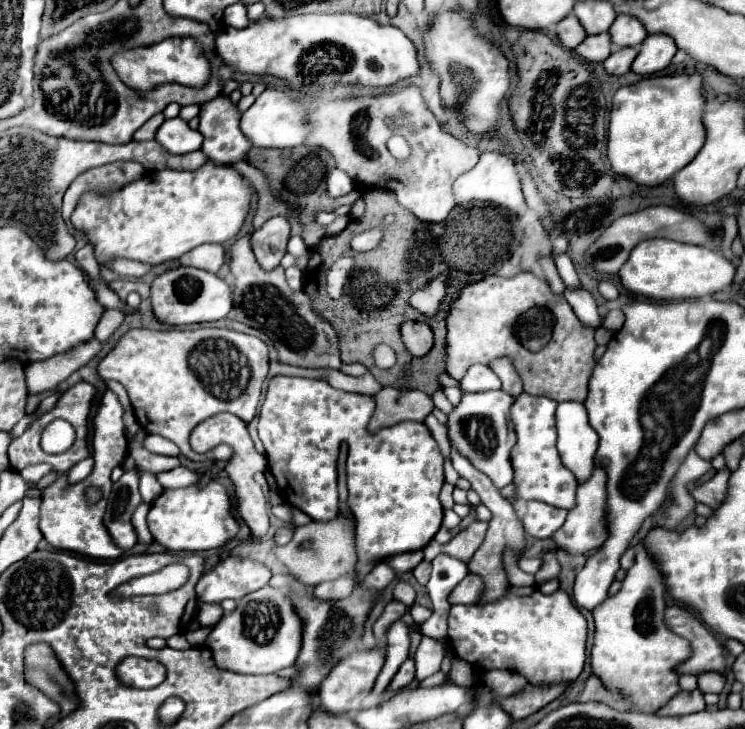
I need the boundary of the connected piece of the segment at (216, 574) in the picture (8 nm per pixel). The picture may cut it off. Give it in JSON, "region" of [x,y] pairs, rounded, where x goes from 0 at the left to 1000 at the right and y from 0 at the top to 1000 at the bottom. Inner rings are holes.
{"region":[[[306,764],[298,767],[282,786],[271,789],[263,802],[263,816],[274,827],[298,827],[301,822],[325,822],[333,813],[354,805],[365,786],[357,775]]]}

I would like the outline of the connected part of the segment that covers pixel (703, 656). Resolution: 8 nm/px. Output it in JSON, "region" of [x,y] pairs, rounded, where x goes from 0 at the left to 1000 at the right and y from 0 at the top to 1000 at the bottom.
{"region":[[[902,830],[891,838],[891,855],[902,868],[918,874],[929,885],[929,901],[907,912],[907,923],[937,926],[942,920],[972,923],[972,890],[964,877],[918,833]]]}

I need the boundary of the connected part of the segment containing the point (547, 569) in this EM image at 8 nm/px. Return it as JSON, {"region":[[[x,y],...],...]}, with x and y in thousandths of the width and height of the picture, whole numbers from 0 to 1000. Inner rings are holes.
{"region":[[[736,756],[730,764],[728,764],[730,775],[728,781],[719,786],[719,797],[733,797],[733,794],[741,794],[741,791],[749,791],[749,783],[752,783],[752,775],[746,772],[746,756]]]}

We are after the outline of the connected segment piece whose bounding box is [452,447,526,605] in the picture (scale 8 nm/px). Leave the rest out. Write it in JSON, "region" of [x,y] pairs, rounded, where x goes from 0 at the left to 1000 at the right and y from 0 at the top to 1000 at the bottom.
{"region":[[[607,613],[607,638],[609,643],[615,646],[617,654],[628,657],[634,671],[644,679],[647,690],[658,698],[660,704],[660,712],[655,715],[655,728],[652,728],[652,737],[647,742],[647,748],[642,750],[642,756],[634,761],[634,767],[628,770],[628,783],[636,786],[636,789],[644,789],[644,794],[650,797],[650,813],[642,824],[642,830],[652,830],[652,827],[660,827],[660,824],[668,824],[671,819],[677,819],[682,811],[685,811],[685,797],[682,797],[682,786],[679,786],[679,778],[677,778],[677,753],[685,750],[690,756],[695,756],[695,764],[703,761],[706,756],[706,731],[703,731],[703,723],[701,723],[701,715],[695,709],[695,704],[690,701],[687,690],[679,687],[677,682],[668,679],[668,671],[660,665],[660,660],[655,660],[655,654],[650,654],[650,649],[644,649],[639,641],[634,641],[617,621],[609,619]]]}

